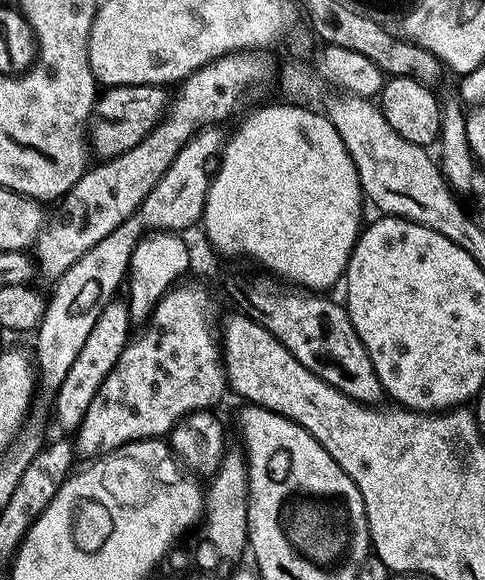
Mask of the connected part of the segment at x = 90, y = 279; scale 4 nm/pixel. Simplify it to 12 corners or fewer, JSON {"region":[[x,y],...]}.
{"region":[[194,134],[139,210],[57,278],[34,335],[60,388],[131,255],[203,218],[226,140]]}

